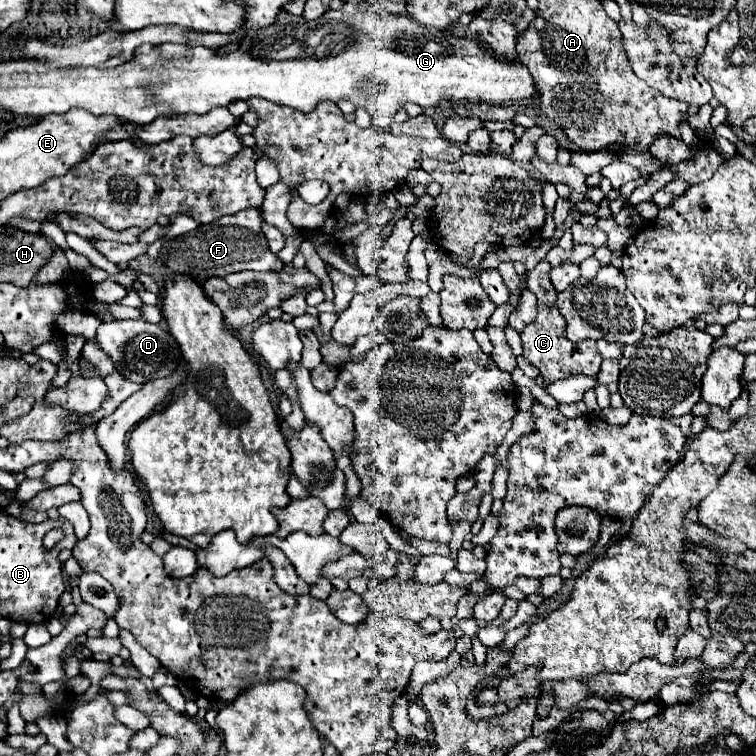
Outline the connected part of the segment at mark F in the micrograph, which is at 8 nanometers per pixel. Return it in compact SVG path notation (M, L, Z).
M259 208L241 210L233 216L223 216L211 224L199 224L195 230L165 242L159 256L171 272L187 274L197 280L243 270L281 270L283 262L271 254L261 224L263 218Z

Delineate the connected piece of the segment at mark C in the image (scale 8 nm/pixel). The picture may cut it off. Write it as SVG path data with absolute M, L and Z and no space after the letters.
M543 260L535 266L535 270L527 272L527 290L531 290L537 296L537 318L521 332L523 356L533 366L539 368L541 376L547 382L567 378L567 376L573 376L573 374L597 376L599 368L601 368L601 354L599 354L595 342L585 340L585 342L579 342L579 344L573 344L565 338L565 318L561 316L561 312L557 308L557 302L555 302L557 292L551 286L549 270L551 270L551 264L547 260Z

